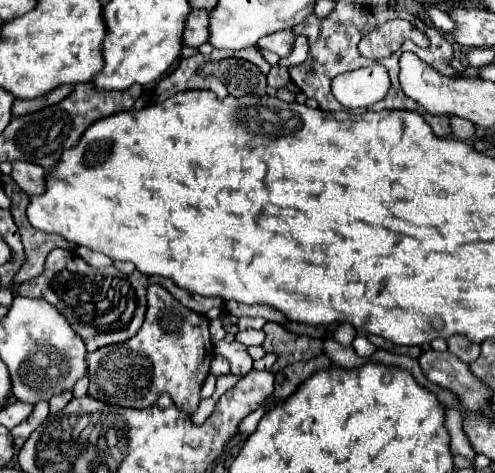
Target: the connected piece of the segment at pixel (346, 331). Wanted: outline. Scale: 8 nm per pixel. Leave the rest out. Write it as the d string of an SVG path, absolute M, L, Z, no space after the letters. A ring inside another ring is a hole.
M341 324L341 326L337 326L333 338L335 338L339 344L349 346L349 344L353 342L353 338L355 338L355 330L353 330L349 324Z

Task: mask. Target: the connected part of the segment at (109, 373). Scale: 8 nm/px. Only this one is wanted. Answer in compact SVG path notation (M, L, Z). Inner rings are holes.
M151 284L147 288L147 314L141 330L123 346L111 344L87 354L87 394L123 408L149 408L165 392L181 412L193 414L213 358L215 346L209 336L209 320L185 308L161 284ZM121 380L127 380L127 386L121 386Z

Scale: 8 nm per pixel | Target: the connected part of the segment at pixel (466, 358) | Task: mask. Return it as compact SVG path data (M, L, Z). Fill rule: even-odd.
M453 336L447 340L449 352L461 358L465 364L471 364L479 358L479 344L471 344L465 336Z

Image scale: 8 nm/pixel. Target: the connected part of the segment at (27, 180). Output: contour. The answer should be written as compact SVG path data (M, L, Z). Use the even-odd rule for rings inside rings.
M17 160L17 162L13 162L11 176L21 186L21 190L25 190L29 196L43 194L43 190L45 190L47 170L41 168L41 166L37 166L37 164Z

